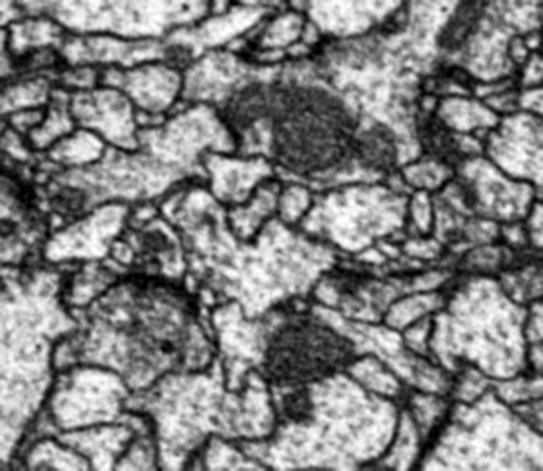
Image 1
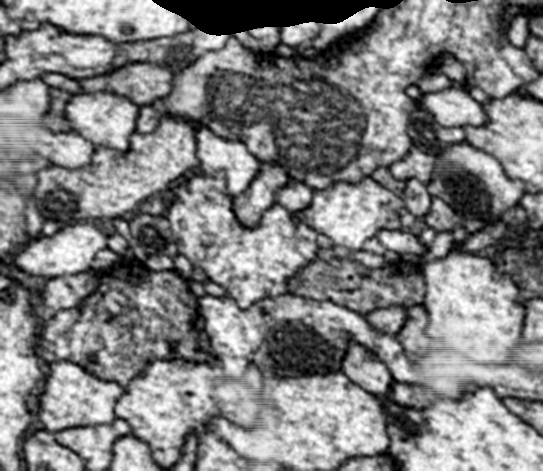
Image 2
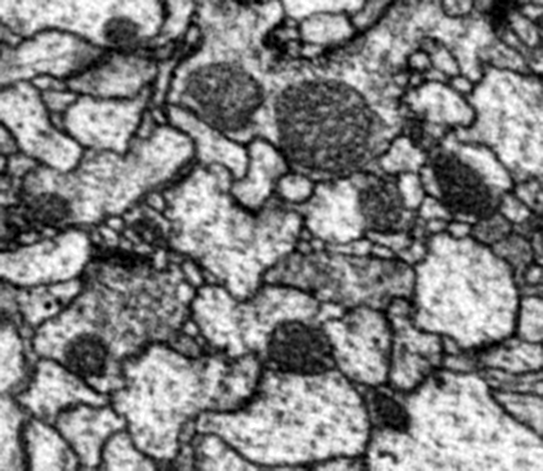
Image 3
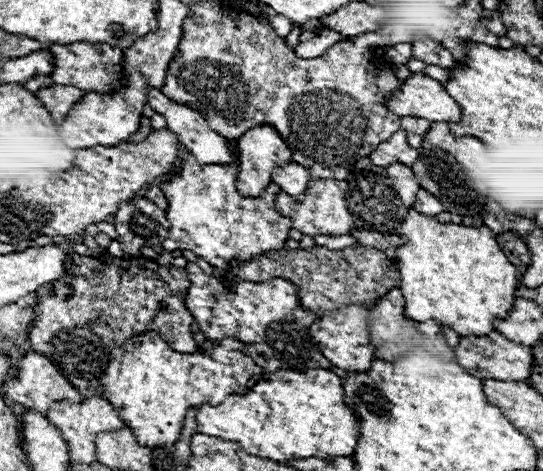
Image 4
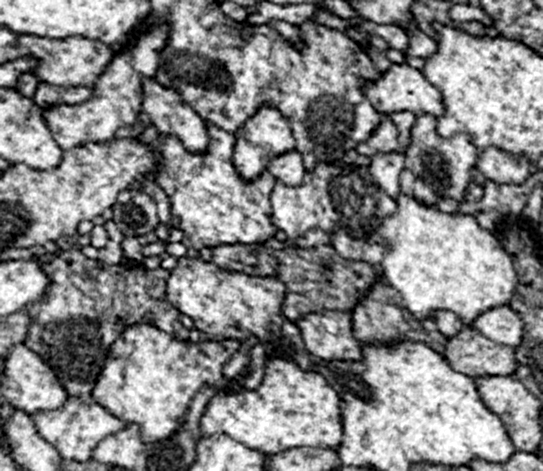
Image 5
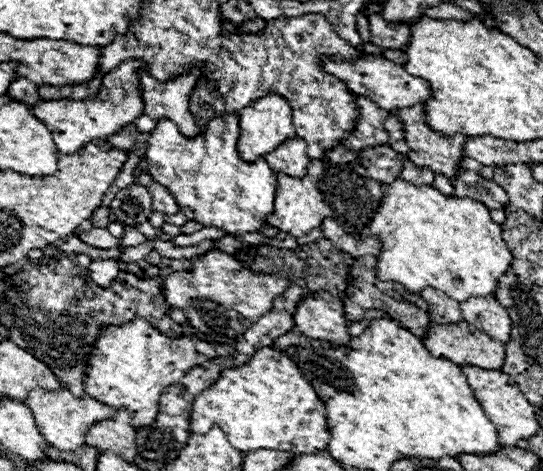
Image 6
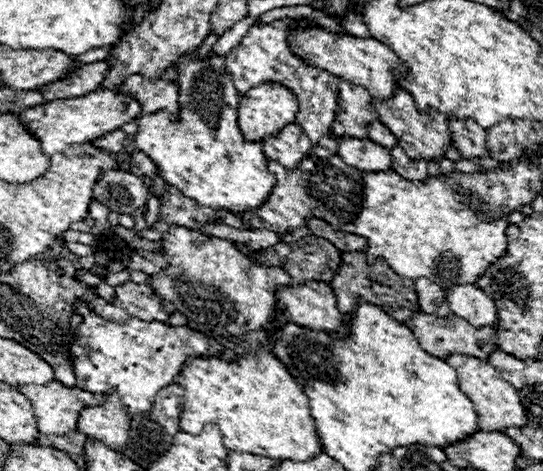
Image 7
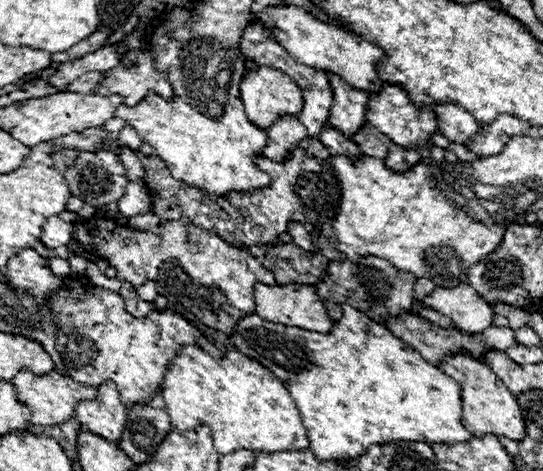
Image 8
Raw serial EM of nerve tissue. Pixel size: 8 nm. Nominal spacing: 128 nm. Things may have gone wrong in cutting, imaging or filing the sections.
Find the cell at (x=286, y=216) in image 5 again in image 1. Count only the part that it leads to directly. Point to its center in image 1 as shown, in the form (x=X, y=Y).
(x=353, y=217)

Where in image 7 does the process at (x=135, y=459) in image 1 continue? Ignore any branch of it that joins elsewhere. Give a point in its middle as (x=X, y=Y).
(x=110, y=424)

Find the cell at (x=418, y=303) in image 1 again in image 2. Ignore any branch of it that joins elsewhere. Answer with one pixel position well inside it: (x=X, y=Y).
(x=391, y=320)

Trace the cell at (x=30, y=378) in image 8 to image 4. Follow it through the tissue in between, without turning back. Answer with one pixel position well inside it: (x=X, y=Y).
(x=79, y=424)

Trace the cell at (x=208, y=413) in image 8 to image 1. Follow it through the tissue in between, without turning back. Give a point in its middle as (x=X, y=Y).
(x=336, y=426)

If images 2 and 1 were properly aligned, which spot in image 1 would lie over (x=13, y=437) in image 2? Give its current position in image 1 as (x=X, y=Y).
(x=13, y=437)

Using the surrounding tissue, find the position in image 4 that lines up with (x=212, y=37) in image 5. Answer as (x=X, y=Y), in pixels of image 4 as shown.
(x=215, y=40)

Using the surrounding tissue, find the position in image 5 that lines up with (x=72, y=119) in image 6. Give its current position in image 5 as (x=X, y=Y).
(x=69, y=117)

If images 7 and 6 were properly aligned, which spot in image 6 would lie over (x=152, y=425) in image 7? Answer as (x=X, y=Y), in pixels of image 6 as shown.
(x=154, y=425)

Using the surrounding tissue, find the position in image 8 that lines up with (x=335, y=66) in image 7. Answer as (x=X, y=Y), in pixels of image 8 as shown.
(x=344, y=76)

